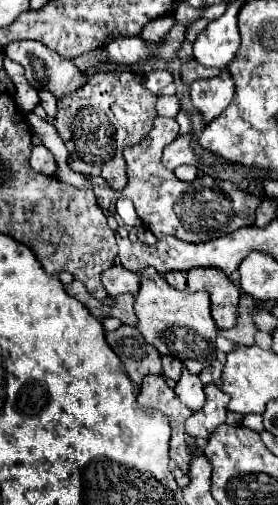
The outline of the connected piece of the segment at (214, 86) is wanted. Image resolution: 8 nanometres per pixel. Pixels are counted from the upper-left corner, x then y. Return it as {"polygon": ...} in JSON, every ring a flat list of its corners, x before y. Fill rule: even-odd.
{"polygon":[[227,68,221,70,221,74,215,78,195,80,191,84,193,108,201,112,205,122,211,122,213,118,217,118,227,108,233,94,235,94,235,82,227,72]]}

